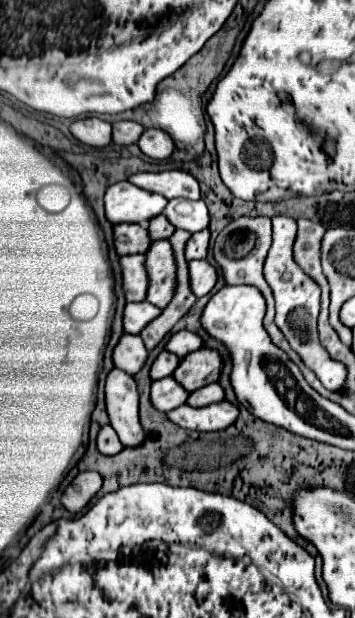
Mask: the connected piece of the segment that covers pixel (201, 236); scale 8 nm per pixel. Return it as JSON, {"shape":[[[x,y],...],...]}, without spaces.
{"shape":[[[208,229],[194,233],[192,239],[186,245],[186,259],[188,261],[192,261],[192,259],[206,259],[208,243],[210,243],[210,231]]]}

